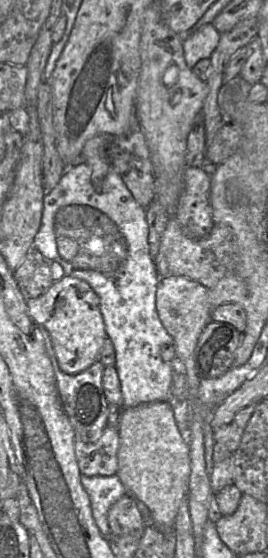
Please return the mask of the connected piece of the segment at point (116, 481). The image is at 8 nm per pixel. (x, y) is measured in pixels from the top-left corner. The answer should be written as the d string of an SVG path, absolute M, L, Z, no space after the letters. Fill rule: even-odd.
M81 475L81 484L90 498L93 519L100 533L110 538L108 510L122 496L129 494L128 491L117 475L92 477Z

